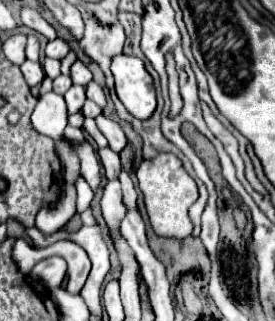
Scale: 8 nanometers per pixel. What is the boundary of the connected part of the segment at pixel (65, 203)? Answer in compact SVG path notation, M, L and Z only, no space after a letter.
M66 186L64 194L52 208L42 208L36 216L36 228L42 230L42 234L56 234L64 224L74 216L76 212L76 188Z

